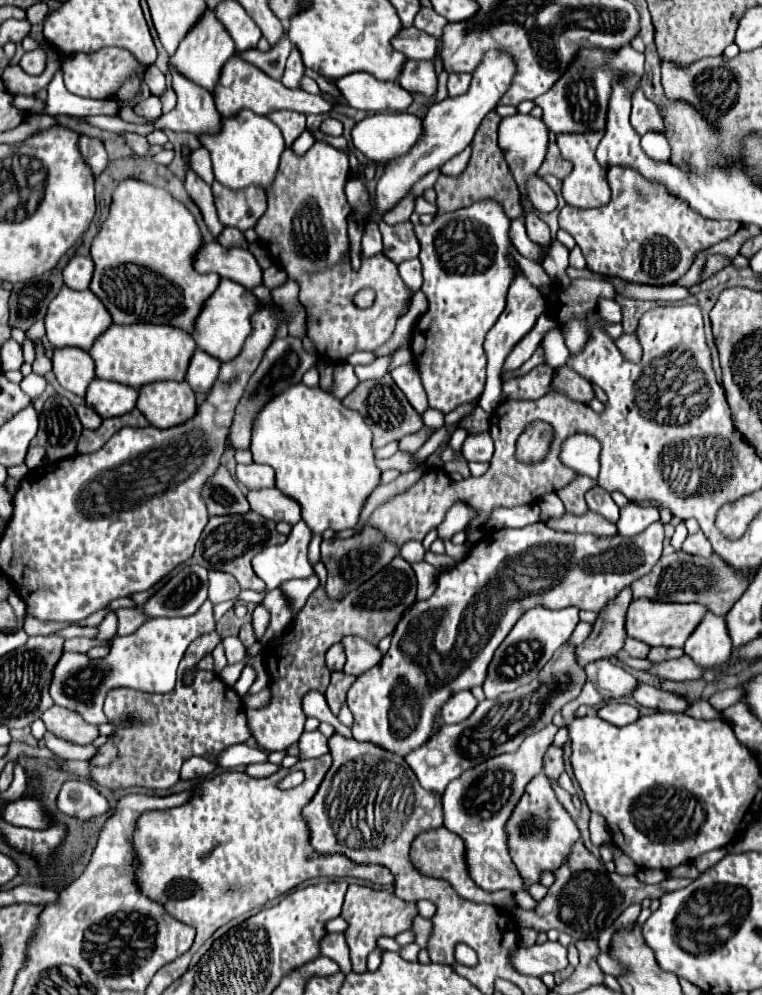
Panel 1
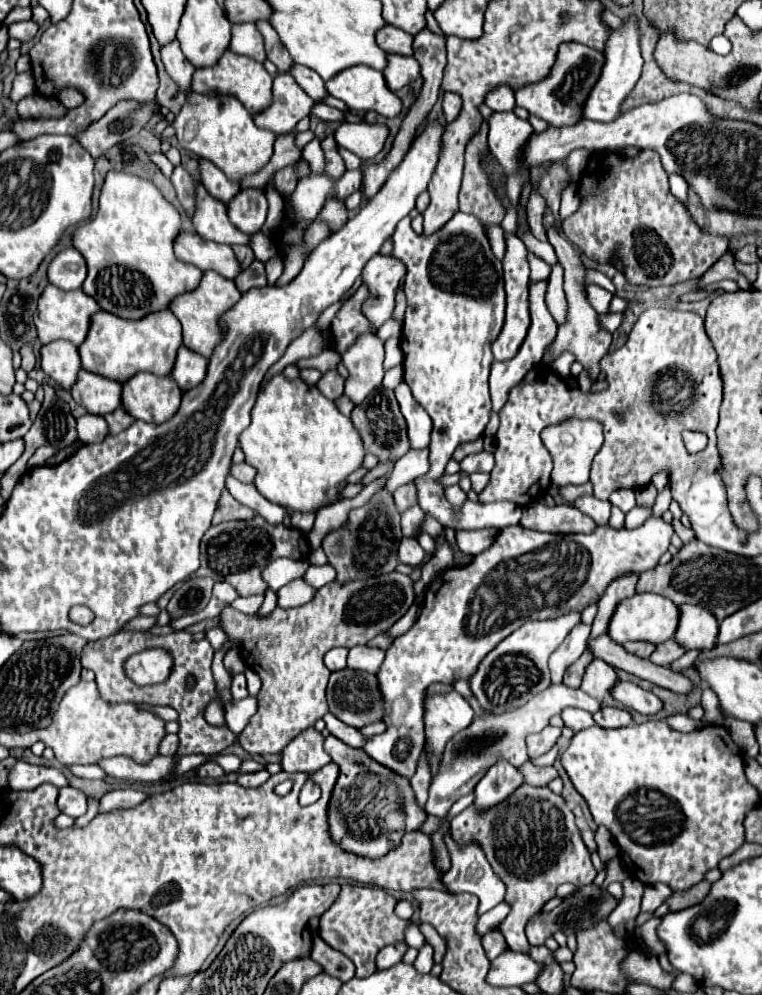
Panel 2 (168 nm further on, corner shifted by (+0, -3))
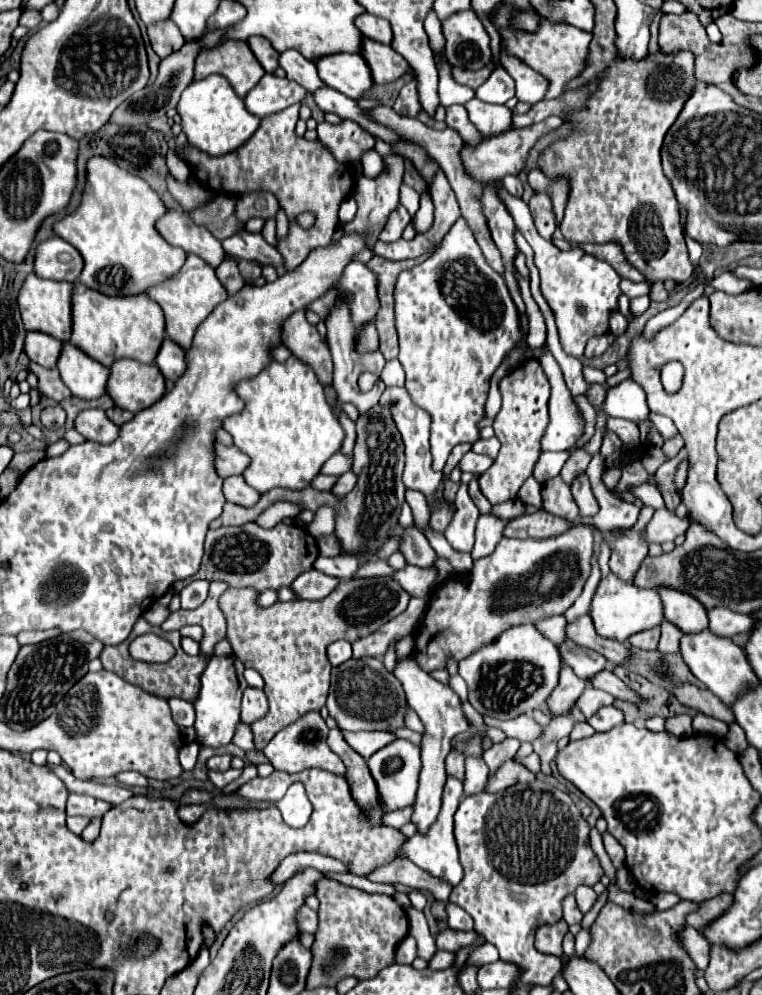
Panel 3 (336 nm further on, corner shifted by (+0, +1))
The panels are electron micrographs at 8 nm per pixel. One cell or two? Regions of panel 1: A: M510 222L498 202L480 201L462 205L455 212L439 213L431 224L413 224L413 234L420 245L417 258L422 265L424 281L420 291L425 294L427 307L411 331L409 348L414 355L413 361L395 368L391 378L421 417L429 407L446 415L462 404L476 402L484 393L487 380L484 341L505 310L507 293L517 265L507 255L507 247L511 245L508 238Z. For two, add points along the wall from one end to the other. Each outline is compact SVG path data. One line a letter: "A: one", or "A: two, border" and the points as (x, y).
A: two, border (413, 361), (421, 384), (429, 406)

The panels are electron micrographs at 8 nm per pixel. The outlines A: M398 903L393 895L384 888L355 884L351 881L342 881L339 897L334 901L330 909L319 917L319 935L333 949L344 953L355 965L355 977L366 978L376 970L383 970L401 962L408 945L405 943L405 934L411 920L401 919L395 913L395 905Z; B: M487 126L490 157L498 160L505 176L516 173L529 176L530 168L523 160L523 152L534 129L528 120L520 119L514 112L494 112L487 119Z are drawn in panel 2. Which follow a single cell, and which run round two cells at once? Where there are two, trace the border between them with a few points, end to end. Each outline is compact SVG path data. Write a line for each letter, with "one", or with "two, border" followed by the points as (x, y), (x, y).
A: two, border (404, 942), (394, 942), (383, 946), (374, 958), (376, 969)
B: one

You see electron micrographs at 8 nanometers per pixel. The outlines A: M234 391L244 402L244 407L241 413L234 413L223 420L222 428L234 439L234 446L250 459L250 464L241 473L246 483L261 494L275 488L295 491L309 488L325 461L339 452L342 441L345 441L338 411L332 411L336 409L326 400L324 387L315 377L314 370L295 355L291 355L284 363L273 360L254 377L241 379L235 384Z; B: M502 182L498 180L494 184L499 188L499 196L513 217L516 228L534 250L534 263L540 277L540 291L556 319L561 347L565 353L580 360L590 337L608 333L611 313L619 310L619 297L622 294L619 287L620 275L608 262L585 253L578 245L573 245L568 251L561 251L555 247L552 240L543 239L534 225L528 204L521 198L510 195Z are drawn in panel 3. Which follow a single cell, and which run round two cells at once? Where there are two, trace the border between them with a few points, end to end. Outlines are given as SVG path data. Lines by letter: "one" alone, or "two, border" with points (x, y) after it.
A: one
B: one

